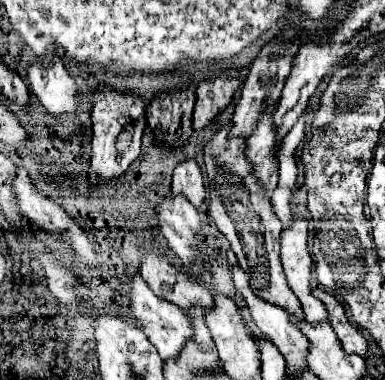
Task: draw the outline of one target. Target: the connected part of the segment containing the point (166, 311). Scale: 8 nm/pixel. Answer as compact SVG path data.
M131 275L131 289L129 289L129 299L131 299L131 315L141 321L143 325L143 331L145 335L149 337L149 341L157 347L159 355L163 359L169 359L169 357L177 357L181 347L187 343L187 339L191 337L191 327L189 327L189 321L185 317L185 313L181 309L177 309L177 305L165 301L165 299L159 299L151 289L149 285L143 281L141 275Z

